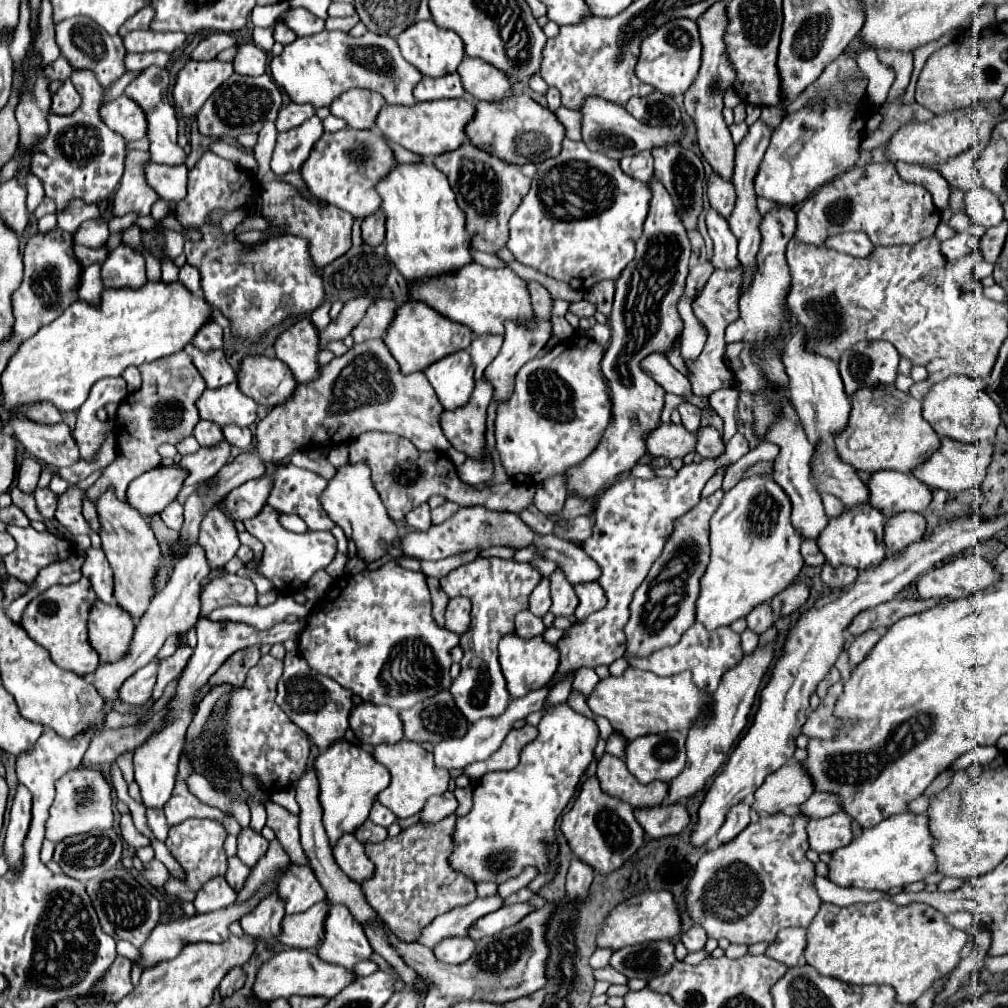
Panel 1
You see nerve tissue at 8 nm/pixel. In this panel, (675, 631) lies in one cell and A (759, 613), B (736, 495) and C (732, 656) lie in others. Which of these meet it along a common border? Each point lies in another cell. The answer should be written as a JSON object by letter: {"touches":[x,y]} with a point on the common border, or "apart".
{"A":"apart","B":{"touches":[709,557]},"C":{"touches":[664,647]}}

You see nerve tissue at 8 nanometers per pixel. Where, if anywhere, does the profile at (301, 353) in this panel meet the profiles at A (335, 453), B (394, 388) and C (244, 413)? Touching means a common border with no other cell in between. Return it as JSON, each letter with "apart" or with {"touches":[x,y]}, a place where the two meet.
{"A":"apart","B":{"touches":[311,380]},"C":"apart"}

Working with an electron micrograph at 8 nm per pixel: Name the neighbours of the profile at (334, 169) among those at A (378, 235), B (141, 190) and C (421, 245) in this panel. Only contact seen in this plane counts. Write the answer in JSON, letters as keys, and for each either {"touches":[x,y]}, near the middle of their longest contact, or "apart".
{"A":{"touches":[371,214]},"B":"apart","C":{"touches":[379,182]}}

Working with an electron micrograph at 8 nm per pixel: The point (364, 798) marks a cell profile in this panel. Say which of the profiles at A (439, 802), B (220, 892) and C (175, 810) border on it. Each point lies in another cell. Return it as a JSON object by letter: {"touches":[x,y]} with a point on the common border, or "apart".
{"A":"apart","B":"apart","C":"apart"}

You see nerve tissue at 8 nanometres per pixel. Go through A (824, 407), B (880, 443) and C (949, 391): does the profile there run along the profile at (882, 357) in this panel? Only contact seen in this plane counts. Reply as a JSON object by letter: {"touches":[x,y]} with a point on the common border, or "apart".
{"A":{"touches":[842,380]},"B":{"touches":[870,387]},"C":"apart"}

